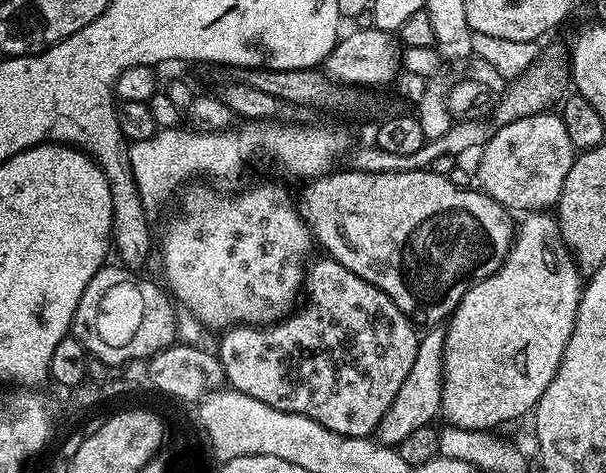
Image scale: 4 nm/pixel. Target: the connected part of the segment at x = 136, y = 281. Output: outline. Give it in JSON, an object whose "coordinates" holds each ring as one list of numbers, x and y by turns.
{"coordinates":[[107,263,88,281,84,294,80,297,80,303,76,303,74,312,74,324,72,335,85,347,89,356,94,356,109,367,118,367,134,361,130,359,148,359,175,342,177,338,176,316,172,311,172,305,163,291,154,283,131,275,122,265,114,266]]}

